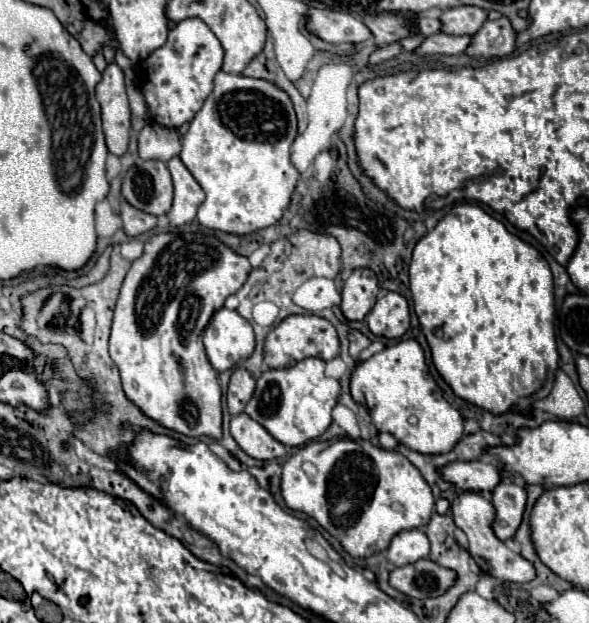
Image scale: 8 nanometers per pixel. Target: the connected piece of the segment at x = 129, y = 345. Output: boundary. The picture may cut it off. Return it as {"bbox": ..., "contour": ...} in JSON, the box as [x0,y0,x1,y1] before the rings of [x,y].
{"bbox":[110,232,248,438],"contour":[[[166,232],[154,234],[144,244],[142,258],[138,258],[130,266],[130,272],[124,278],[110,334],[110,356],[120,370],[124,394],[142,410],[144,416],[152,418],[168,430],[180,432],[190,438],[222,438],[220,384],[216,380],[216,370],[206,358],[202,330],[210,322],[212,314],[224,306],[224,300],[242,288],[248,274],[248,258],[234,254],[214,236],[196,232]]]}

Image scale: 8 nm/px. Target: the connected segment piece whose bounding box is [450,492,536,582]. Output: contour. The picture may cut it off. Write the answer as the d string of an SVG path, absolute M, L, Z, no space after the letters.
M462 492L460 496L454 498L450 510L454 516L454 524L468 536L470 556L476 560L476 564L480 566L480 570L484 574L490 574L502 582L530 582L536 576L534 566L526 558L512 552L504 542L494 538L494 532L492 532L494 506L492 506L492 502L482 498L478 492Z

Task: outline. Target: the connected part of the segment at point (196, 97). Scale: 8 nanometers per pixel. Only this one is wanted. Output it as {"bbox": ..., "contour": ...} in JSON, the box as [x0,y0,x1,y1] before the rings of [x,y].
{"bbox":[136,18,224,128],"contour":[[[200,18],[178,22],[170,30],[166,44],[136,66],[138,88],[146,98],[150,118],[168,128],[178,128],[184,122],[190,122],[210,94],[214,76],[222,68],[222,58],[224,54],[218,38],[214,38],[214,32]]]}

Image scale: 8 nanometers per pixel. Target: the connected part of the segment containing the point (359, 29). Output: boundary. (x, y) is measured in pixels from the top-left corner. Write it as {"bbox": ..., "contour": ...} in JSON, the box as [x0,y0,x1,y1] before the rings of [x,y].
{"bbox":[308,8,374,44],"contour":[[[310,8],[308,30],[330,44],[342,44],[342,42],[358,44],[374,40],[374,34],[360,18],[354,18],[350,12],[342,10]]]}

